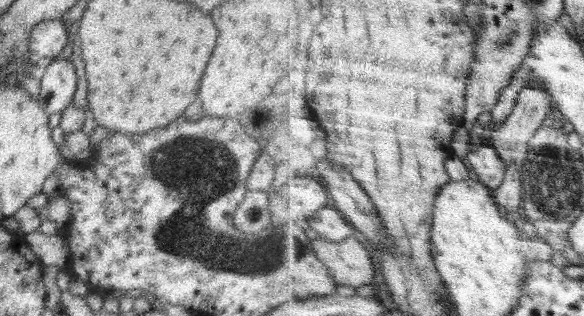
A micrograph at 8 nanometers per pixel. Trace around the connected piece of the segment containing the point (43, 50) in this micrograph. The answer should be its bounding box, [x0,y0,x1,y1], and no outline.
[29,20,71,59]

